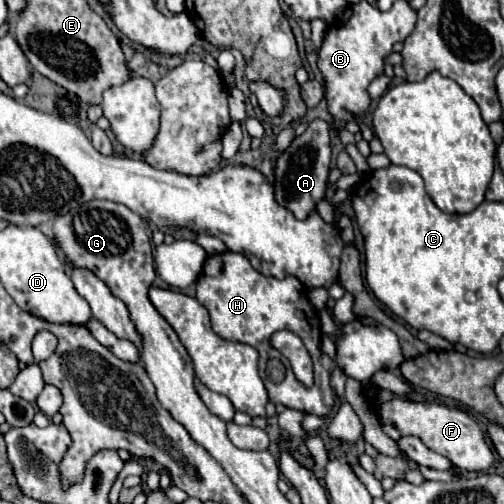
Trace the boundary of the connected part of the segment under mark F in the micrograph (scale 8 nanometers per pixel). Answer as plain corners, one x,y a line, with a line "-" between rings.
396,396
390,402
384,402
380,406
378,418
380,418
383,432
393,440
404,436
418,436
430,450
450,458
452,464
460,470
482,472
494,464
494,454
490,446
486,444
480,426
464,410
448,408
442,404
412,402
412,400
404,400

